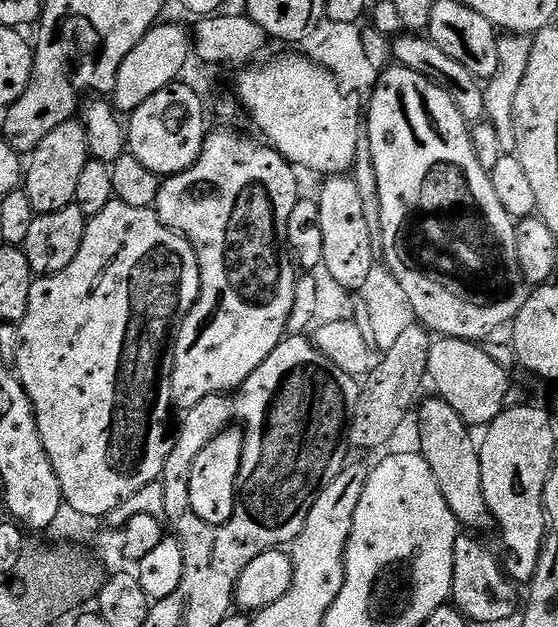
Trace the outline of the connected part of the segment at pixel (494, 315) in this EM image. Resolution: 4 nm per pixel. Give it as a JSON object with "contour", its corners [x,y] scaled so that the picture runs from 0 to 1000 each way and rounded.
{"contour":[[[703,104],[677,121],[677,132],[661,155],[665,166],[656,166],[654,171],[654,220],[665,233],[668,263],[676,270],[676,301],[683,308],[683,360],[688,365],[685,411],[713,455],[728,459],[733,480],[744,494],[746,510],[767,528],[787,537],[867,544],[866,541],[876,539],[885,528],[898,526],[907,515],[909,520],[921,517],[948,469],[948,456],[937,445],[928,416],[925,351],[918,349],[912,340],[905,340],[905,329],[891,314],[878,278],[862,266],[862,257],[849,242],[846,204],[796,139],[785,139],[774,126],[754,123],[754,116],[740,116],[740,110]]]}

